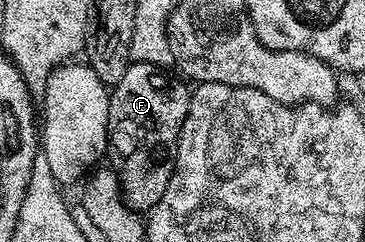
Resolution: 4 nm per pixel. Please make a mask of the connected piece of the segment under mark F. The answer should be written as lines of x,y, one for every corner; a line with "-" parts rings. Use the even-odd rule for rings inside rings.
129,62
126,73
122,73
122,81
118,81
110,91
108,96
108,150
106,152
107,162
110,164
116,176
120,179
120,192
124,194
124,199
129,207
133,207
136,211
147,213
152,210
154,205
158,205
158,201
162,201
162,193
166,193
166,185
170,185
170,177
172,170
176,164
176,146
178,145
178,137
182,125
186,121
186,113
188,112
188,100
190,98
190,87
183,78
175,79
171,70
155,67
153,63
137,63

